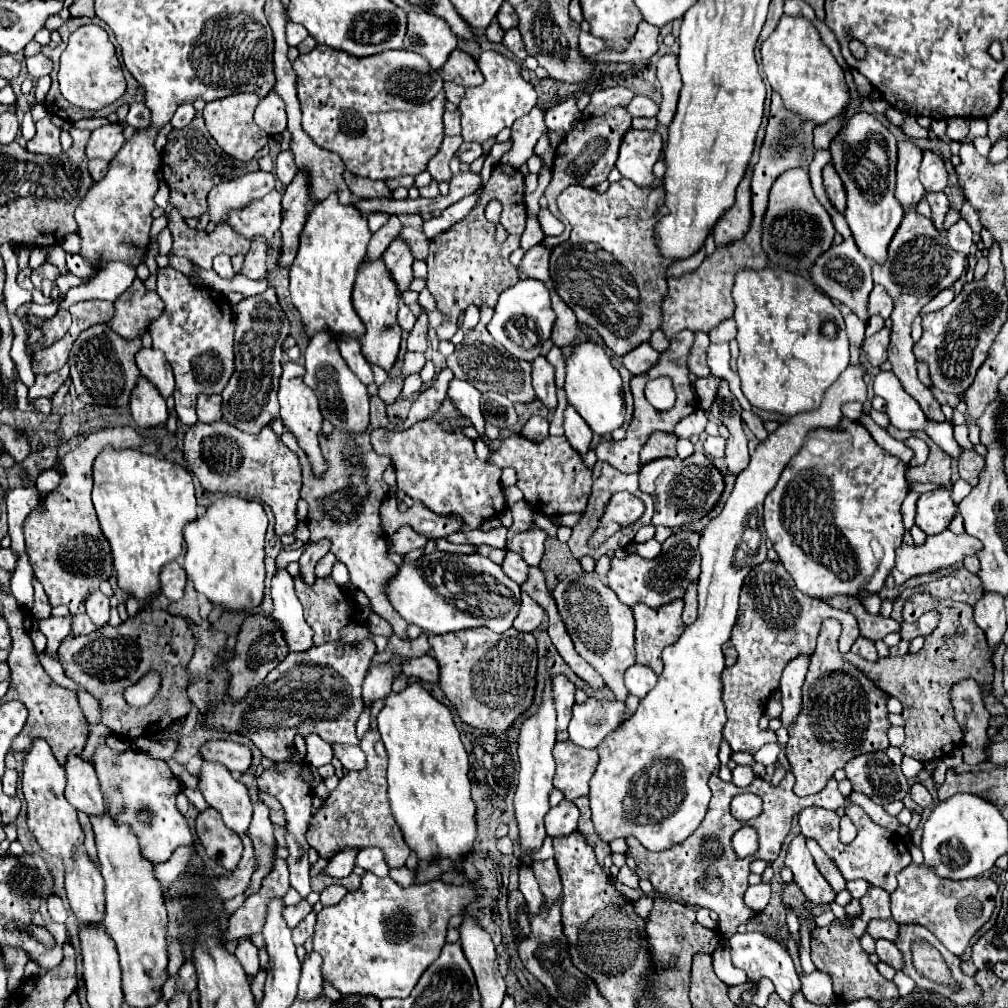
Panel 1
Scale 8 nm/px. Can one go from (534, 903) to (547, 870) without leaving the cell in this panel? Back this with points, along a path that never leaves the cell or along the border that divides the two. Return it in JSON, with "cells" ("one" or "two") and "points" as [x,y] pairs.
{"cells":"two","points":[[533,862],[534,873],[537,882],[539,883],[541,892],[544,896],[543,902]]}

